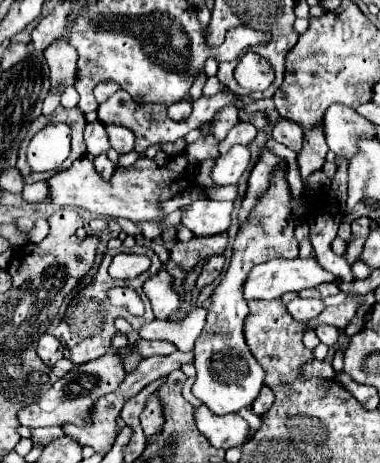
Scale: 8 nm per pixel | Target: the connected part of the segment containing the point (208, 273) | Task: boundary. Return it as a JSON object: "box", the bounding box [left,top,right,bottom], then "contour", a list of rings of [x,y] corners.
{"box":[197,255,224,289],"contour":[[[214,255],[208,258],[205,267],[203,267],[203,273],[197,278],[197,287],[203,289],[203,287],[211,285],[219,277],[219,273],[221,273],[221,269],[224,267],[224,262],[224,255]]]}

